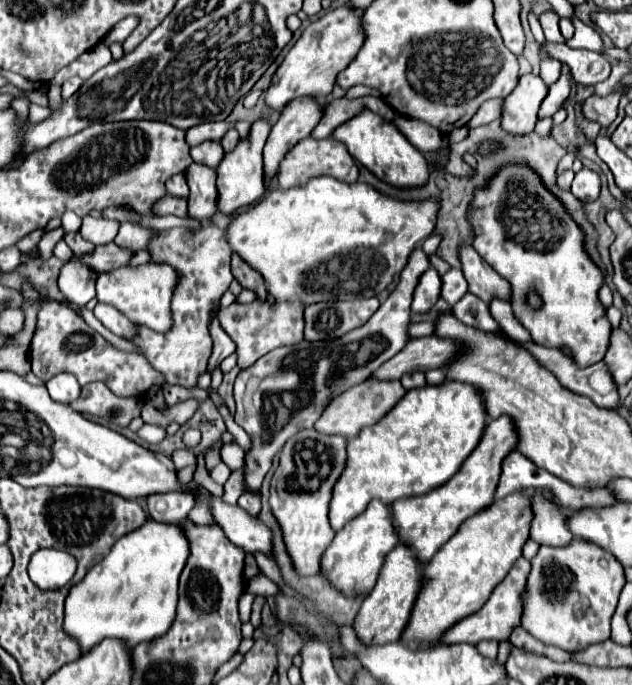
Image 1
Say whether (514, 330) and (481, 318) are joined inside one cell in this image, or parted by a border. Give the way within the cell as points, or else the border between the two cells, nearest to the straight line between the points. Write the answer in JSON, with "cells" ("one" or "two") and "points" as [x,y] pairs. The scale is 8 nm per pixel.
{"cells":"two","points":[[488,304],[489,311],[491,312],[493,319],[495,319],[495,321],[499,324],[499,327],[502,329],[502,332],[504,332],[505,336]]}

